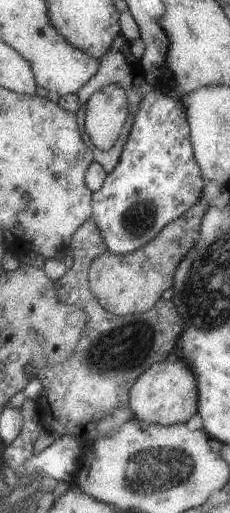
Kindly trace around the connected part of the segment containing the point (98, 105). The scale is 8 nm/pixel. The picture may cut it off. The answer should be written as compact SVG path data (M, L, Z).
M107 84L98 89L87 102L85 129L92 143L107 151L127 117L127 98L120 85Z

